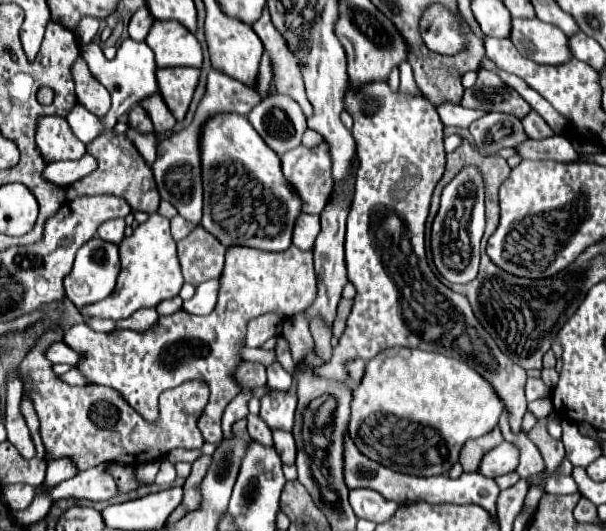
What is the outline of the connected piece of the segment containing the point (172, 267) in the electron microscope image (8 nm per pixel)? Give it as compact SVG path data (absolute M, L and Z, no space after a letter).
M159 213L149 215L149 219L141 223L131 237L125 237L121 241L119 253L121 253L121 273L115 291L107 299L103 299L103 303L93 303L81 309L83 317L123 319L141 307L155 307L159 301L179 295L185 281L177 259L177 247L169 231L169 219L163 219L163 215Z

